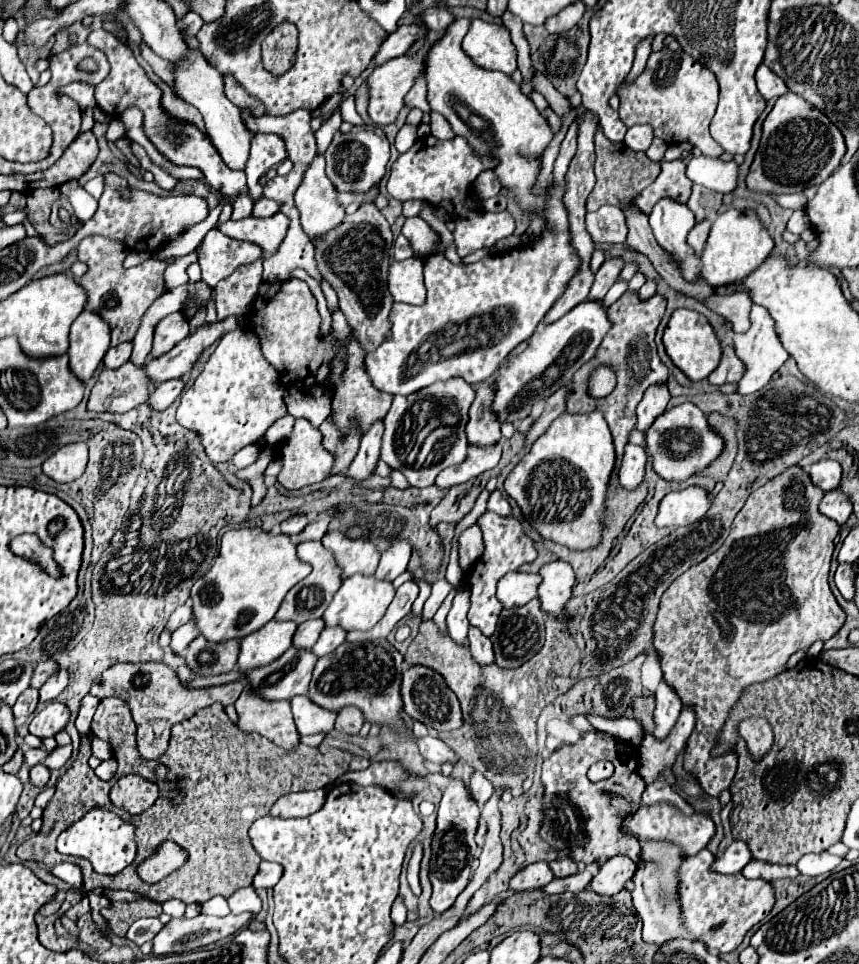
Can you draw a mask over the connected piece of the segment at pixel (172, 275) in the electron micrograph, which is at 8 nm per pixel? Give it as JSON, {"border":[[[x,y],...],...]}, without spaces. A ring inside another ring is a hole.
{"border":[[[190,253],[190,255],[186,255],[186,257],[176,259],[172,265],[168,265],[168,269],[166,269],[166,287],[168,287],[168,289],[174,289],[174,287],[178,287],[178,285],[188,283],[186,269],[188,269],[188,265],[196,263],[196,259],[198,259],[198,255],[196,255],[196,253]]]}

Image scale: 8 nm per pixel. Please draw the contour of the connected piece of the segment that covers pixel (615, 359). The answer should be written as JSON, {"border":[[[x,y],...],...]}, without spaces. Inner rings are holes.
{"border":[[[624,293],[608,311],[608,319],[612,323],[612,327],[608,329],[604,341],[600,343],[596,355],[582,365],[574,377],[570,379],[570,383],[566,383],[568,389],[568,397],[566,397],[566,411],[570,413],[588,413],[588,411],[602,411],[604,419],[612,431],[612,439],[614,439],[614,449],[616,449],[616,465],[614,471],[610,475],[610,483],[608,483],[608,495],[614,491],[616,481],[618,481],[618,469],[622,463],[622,455],[624,455],[624,447],[630,439],[630,431],[636,425],[636,405],[640,403],[644,391],[650,385],[666,385],[668,383],[668,369],[666,365],[662,365],[662,361],[658,359],[656,353],[656,343],[654,343],[654,335],[656,329],[662,321],[666,309],[666,299],[660,295],[654,295],[650,301],[640,303],[636,293]],[[598,365],[610,365],[614,367],[616,375],[618,375],[618,385],[614,387],[614,391],[610,395],[606,395],[604,399],[592,399],[586,393],[586,377],[590,375],[590,371]]]}

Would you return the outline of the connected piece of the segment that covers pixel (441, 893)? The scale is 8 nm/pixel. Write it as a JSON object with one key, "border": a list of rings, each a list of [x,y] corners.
{"border":[[[426,775],[428,783],[436,783],[444,793],[438,807],[438,827],[432,839],[432,861],[430,861],[430,881],[432,881],[432,899],[430,907],[434,913],[444,913],[454,905],[456,897],[466,889],[470,879],[470,865],[476,855],[474,833],[478,827],[480,809],[474,799],[470,799],[464,783],[460,779],[444,775]]]}

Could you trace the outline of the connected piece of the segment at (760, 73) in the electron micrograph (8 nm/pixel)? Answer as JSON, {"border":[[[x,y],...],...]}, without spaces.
{"border":[[[766,65],[758,67],[756,83],[758,83],[758,89],[760,89],[764,99],[774,99],[774,97],[780,97],[780,95],[784,95],[788,91],[786,83],[780,77],[776,77]]]}

